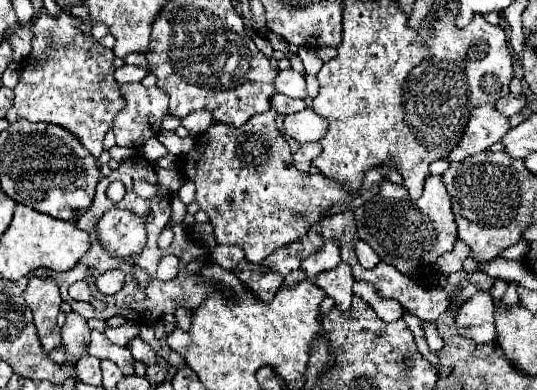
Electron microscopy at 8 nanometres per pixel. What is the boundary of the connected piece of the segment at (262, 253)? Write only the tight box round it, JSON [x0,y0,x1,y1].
[182,109,394,265]

